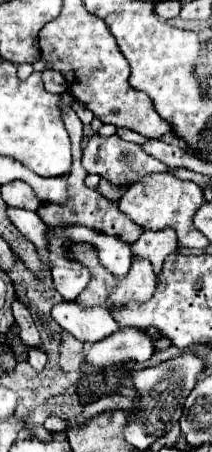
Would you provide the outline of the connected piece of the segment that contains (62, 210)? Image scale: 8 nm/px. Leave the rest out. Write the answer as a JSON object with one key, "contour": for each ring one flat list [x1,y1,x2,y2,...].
{"contour":[[68,111,68,115,64,115,64,125,66,125,66,129,70,133,70,141,72,141,72,171,70,171,70,177,68,177,68,201,64,201,64,203,42,203,40,209,38,209,40,219,50,227,52,225,66,225,66,223,80,223,80,225,92,227,96,231,120,237,126,243,134,243,142,235,144,229,138,227,132,219,128,219,116,207,116,203,100,197,96,189,88,189,84,185,86,171,80,163,80,159,82,159,82,121,78,119,78,115,74,111]]}

